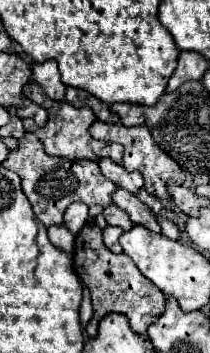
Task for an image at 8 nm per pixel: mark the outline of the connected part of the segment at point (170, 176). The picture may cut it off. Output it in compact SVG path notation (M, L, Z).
M96 120L92 126L90 126L90 134L96 138L96 140L104 140L104 142L120 142L124 146L124 160L122 160L122 166L126 170L138 170L142 176L144 176L144 182L146 182L146 190L160 198L160 200L170 200L170 194L166 190L166 182L168 180L174 180L178 184L184 184L184 170L164 152L158 148L158 144L154 142L150 130L146 126L134 126L134 128L126 128L124 124L108 124L108 122L100 122Z

